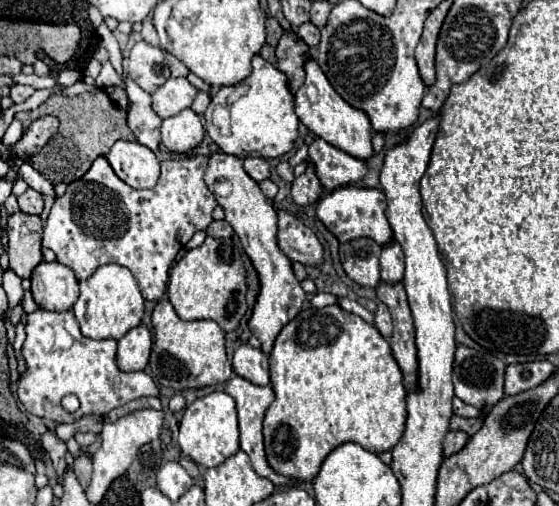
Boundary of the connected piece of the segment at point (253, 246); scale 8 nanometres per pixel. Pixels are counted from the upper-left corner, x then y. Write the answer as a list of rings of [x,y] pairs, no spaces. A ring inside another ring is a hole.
[[[221,151],[213,153],[209,157],[209,165],[205,171],[205,183],[213,191],[215,183],[221,179],[227,179],[233,185],[233,191],[227,197],[215,195],[217,203],[223,207],[225,221],[235,229],[245,253],[251,257],[259,277],[261,277],[261,293],[257,297],[253,315],[249,319],[249,329],[261,341],[261,349],[265,353],[269,353],[273,347],[273,341],[279,335],[279,331],[283,329],[283,325],[289,323],[301,311],[301,305],[305,301],[305,291],[301,289],[299,281],[295,279],[291,261],[277,247],[277,211],[271,205],[271,201],[261,193],[259,185],[247,175],[247,171],[243,169],[243,161],[235,155],[227,155]]]

